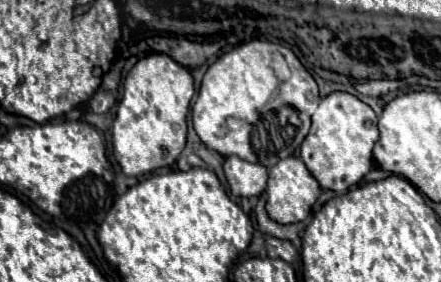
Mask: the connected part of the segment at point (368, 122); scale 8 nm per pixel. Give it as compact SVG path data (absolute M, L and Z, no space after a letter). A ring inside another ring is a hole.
M335 91L319 101L309 135L301 143L301 159L311 175L319 181L321 189L343 193L371 171L373 145L379 139L377 121L375 111L351 93Z

